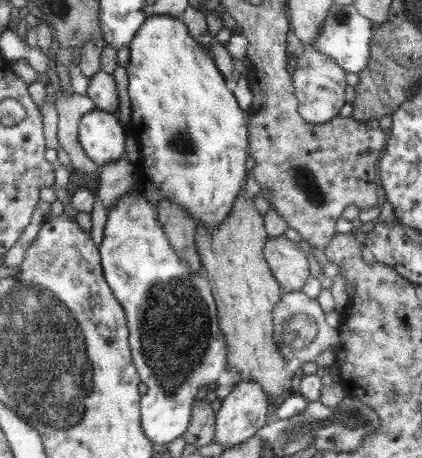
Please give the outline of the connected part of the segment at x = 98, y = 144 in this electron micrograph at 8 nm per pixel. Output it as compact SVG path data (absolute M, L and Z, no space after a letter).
M95 107L80 119L78 136L85 155L99 167L117 163L125 151L125 131L113 112Z

